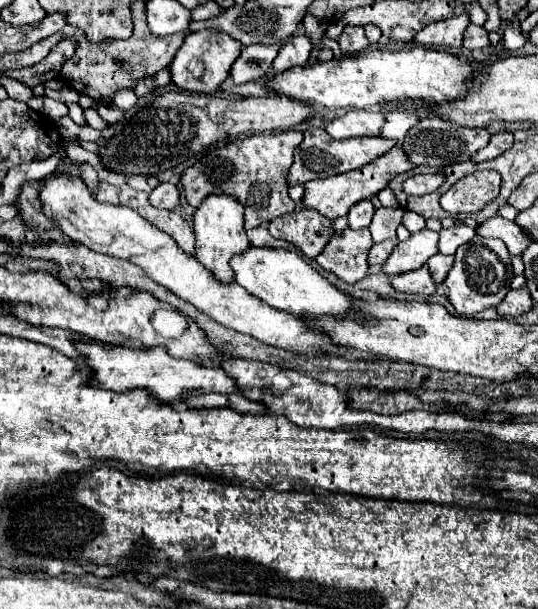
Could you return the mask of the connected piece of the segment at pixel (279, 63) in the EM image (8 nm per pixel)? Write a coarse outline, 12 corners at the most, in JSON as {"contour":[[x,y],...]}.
{"contour":[[306,35],[280,47],[272,73],[304,67],[312,43]]}

